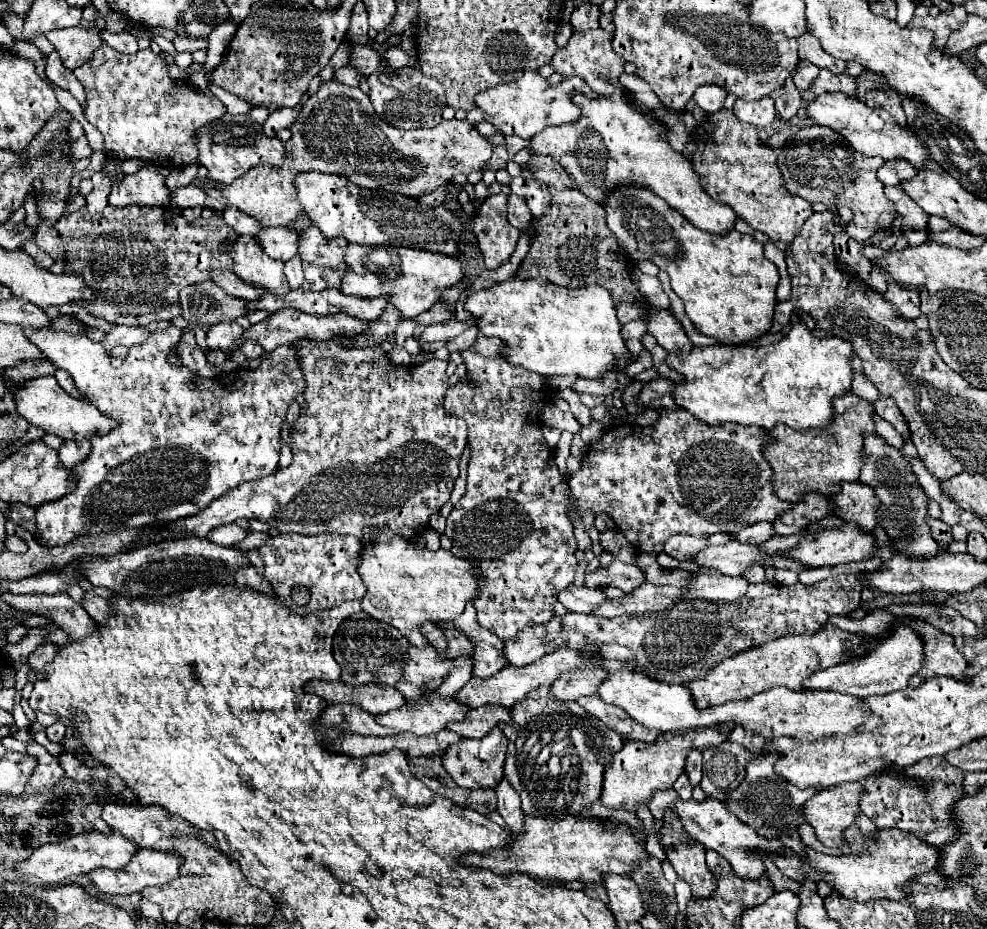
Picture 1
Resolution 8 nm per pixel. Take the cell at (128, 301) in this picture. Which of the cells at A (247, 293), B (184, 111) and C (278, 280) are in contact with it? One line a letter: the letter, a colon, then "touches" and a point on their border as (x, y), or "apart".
A: touches (217, 268)
B: apart
C: touches (231, 253)

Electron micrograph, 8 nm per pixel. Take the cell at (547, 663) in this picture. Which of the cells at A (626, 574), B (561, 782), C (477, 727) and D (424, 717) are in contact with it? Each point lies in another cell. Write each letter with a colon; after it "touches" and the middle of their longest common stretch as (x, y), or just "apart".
A: apart
B: touches (524, 696)
C: touches (478, 706)
D: touches (460, 702)

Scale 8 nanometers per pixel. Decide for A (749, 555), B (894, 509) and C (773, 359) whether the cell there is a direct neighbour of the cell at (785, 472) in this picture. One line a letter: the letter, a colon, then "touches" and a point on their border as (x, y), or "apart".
A: apart
B: touches (861, 452)
C: touches (815, 427)

